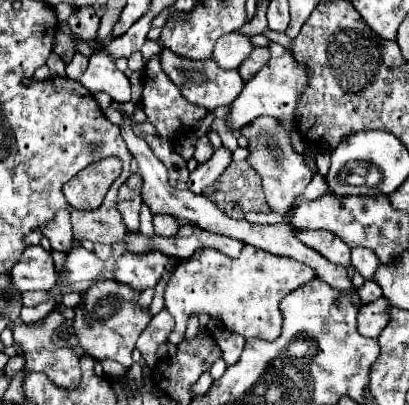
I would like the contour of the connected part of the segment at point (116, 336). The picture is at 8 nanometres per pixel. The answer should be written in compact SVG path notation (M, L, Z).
M114 279L96 281L86 293L84 303L74 307L74 331L80 341L80 347L86 355L96 357L98 363L114 359L126 367L130 367L132 351L138 341L138 335L148 325L150 315L148 309L138 307L138 293L126 285L118 285Z

